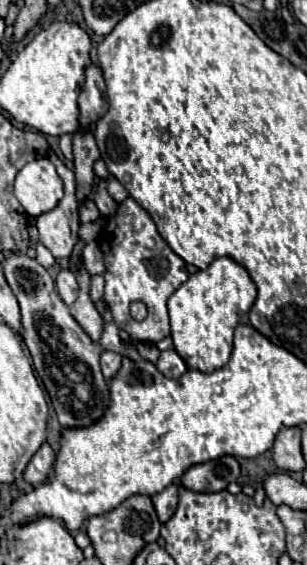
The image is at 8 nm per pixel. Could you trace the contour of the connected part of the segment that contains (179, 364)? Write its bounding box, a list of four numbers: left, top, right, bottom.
[156,350,188,378]

